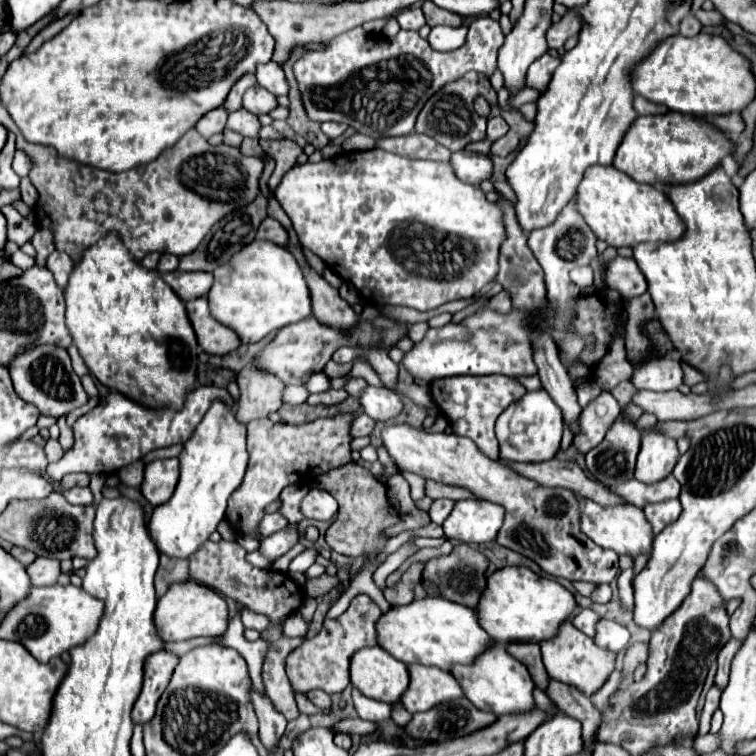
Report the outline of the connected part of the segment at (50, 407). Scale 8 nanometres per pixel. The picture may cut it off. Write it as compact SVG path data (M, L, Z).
M49 344L29 348L29 350L21 352L19 356L15 356L7 368L11 372L15 392L21 396L21 400L37 406L39 412L45 416L61 418L89 402L89 396L87 396L79 376L73 372L71 358L65 348L57 348L57 346L49 346Z

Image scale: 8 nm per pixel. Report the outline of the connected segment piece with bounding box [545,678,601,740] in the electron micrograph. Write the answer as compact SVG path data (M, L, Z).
M551 678L545 694L557 704L557 708L561 712L577 718L583 724L583 738L585 740L589 740L597 732L597 726L601 722L601 714L593 708L591 700L583 692L577 692L577 688L561 684L559 680Z

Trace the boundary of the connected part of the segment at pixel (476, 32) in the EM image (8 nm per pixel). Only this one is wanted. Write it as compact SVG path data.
M477 18L469 26L467 42L451 52L437 52L423 40L417 32L401 30L395 38L387 38L381 34L367 34L361 26L339 34L331 42L327 42L325 50L309 50L295 62L295 78L299 82L299 90L303 96L303 104L307 116L315 122L343 122L353 126L359 134L373 136L373 138L387 138L387 136L405 136L413 132L415 118L425 106L425 102L445 84L461 78L469 70L481 72L491 76L497 68L497 50L501 48L505 36L501 32L499 22L491 18Z

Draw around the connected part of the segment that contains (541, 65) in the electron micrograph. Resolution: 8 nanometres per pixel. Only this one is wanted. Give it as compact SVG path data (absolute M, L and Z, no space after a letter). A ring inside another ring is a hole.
M543 54L539 60L535 60L531 66L529 66L529 72L527 72L527 80L525 80L525 86L527 88L535 88L539 92L543 92L555 72L555 68L561 64L561 58L553 58L549 54Z

